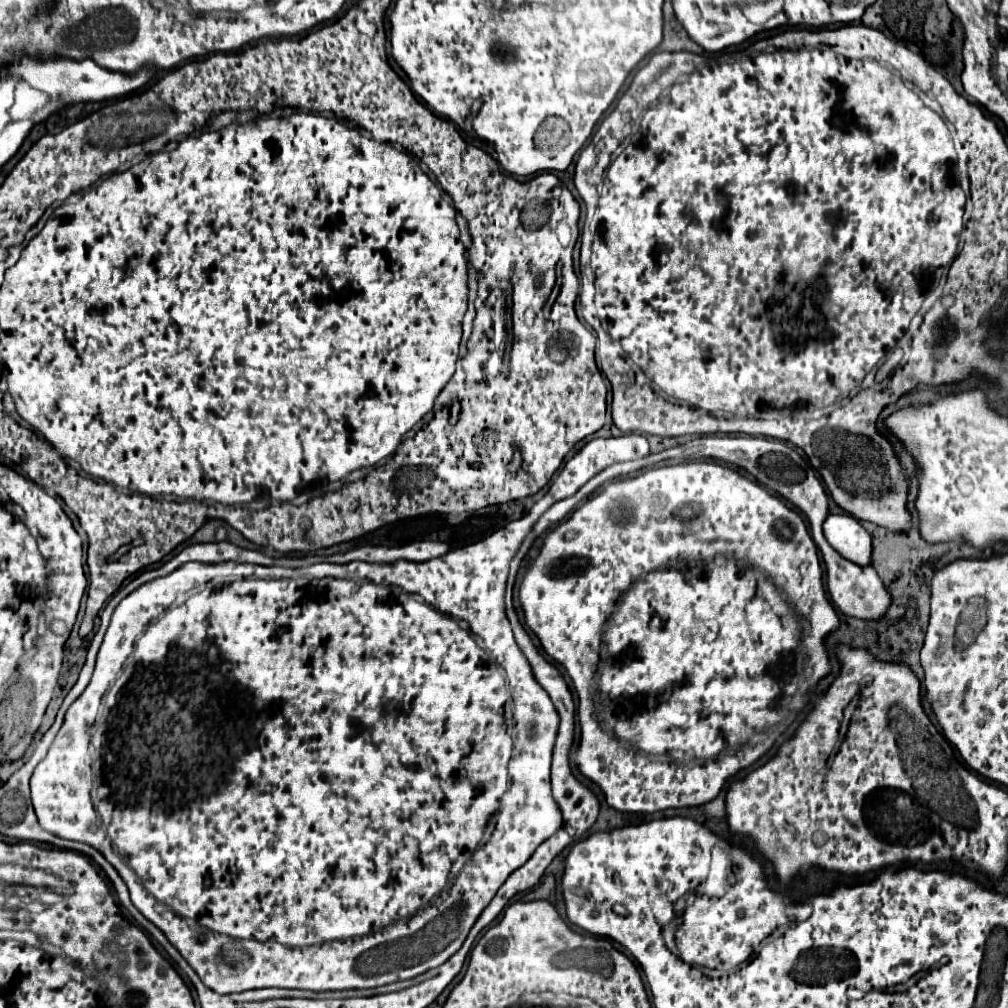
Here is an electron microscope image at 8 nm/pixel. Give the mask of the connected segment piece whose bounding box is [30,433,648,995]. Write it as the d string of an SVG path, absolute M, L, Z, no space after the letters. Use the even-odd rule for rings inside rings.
M622 435L622 437L610 437L610 439L592 439L590 443L586 443L570 461L566 461L566 469L560 469L558 477L554 479L554 483L550 485L548 493L538 499L534 503L534 507L530 509L528 515L524 515L522 519L518 521L512 521L508 523L506 527L498 529L496 533L484 537L482 541L476 541L472 545L466 545L466 547L458 547L458 549L452 549L448 551L446 555L442 557L436 557L436 559L430 559L430 561L422 561L422 563L414 563L414 561L406 561L406 559L398 559L394 563L366 563L366 561L352 561L352 563L346 563L346 565L334 565L334 563L316 563L316 565L308 565L308 567L302 567L302 569L284 569L284 567L264 567L264 565L250 565L250 563L236 563L236 561L224 561L224 563L198 563L198 561L192 561L192 563L184 563L182 567L178 567L176 571L172 571L170 575L166 577L158 577L158 579L152 579L144 585L140 585L138 589L134 589L128 597L124 597L118 607L114 609L114 615L112 615L112 621L110 621L110 627L104 635L104 643L98 651L98 659L96 659L96 669L94 669L94 675L88 683L88 687L82 691L82 695L68 707L66 715L64 715L64 723L48 751L48 755L38 763L38 767L34 769L34 775L30 779L30 789L32 789L32 805L34 805L34 811L36 811L36 817L38 817L38 823L42 829L46 829L48 833L54 833L56 837L60 839L70 839L70 841L80 841L80 843L88 843L92 847L96 847L104 859L120 873L120 877L124 879L124 883L128 885L128 891L130 891L130 899L132 903L136 905L136 909L148 917L148 921L152 921L164 935L166 939L180 951L180 955L188 961L188 965L198 973L198 977L202 979L204 985L208 985L212 991L220 993L220 995L228 995L228 993L240 993L240 991L246 991L246 989L260 989L260 987L284 987L284 989L310 989L310 991L338 991L338 989L368 989L368 987L380 987L380 985L388 985L388 983L396 983L396 981L402 981L402 979L412 979L420 973L426 973L428 969L434 969L434 967L440 967L442 963L446 963L464 943L470 927L476 923L476 919L480 917L480 913L488 907L488 903L492 901L492 897L496 895L496 891L500 889L500 885L508 879L510 873L514 873L516 869L520 869L530 857L532 853L536 851L536 847L546 841L548 837L552 837L560 825L562 825L562 813L558 809L558 803L554 801L552 797L552 787L550 787L550 759L552 759L552 747L554 747L554 741L556 741L556 735L558 735L558 713L552 705L552 701L548 699L548 693L540 687L540 683L536 683L534 675L532 675L532 667L528 663L528 659L524 659L524 653L520 651L518 643L514 641L514 635L512 635L512 627L508 623L508 617L506 617L506 609L504 609L504 591L506 591L506 579L508 579L508 569L510 569L510 561L514 559L514 555L518 553L524 537L532 531L532 525L542 517L544 511L548 511L554 503L562 501L562 499L568 499L570 495L574 495L582 485L586 485L594 475L598 475L600 471L604 471L606 467L614 465L614 463L622 463L622 461L636 461L636 459L642 459L648 455L648 441L644 435ZM216 575L234 575L228 583L224 577L216 577ZM326 575L360 575L360 579L348 579L348 577L342 577L342 579L336 579L336 577L326 577ZM408 593L416 593L420 595L424 601L416 599L414 595L408 595ZM462 621L468 623L470 631L466 631L462 627ZM178 775L182 777L190 777L190 783L186 785L186 791L182 793L182 799L176 797L180 795L180 789L174 787L172 783L176 781L178 783ZM194 775L200 775L200 779L212 779L214 783L214 789L212 793L208 793L206 797L202 797L200 793L200 787L194 785L192 777ZM158 781L168 781L168 789L166 789L166 797L158 797L156 799L156 785Z

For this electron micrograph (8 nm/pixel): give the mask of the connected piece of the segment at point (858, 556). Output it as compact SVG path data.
M828 515L822 531L842 557L858 565L870 565L872 537L852 515Z

